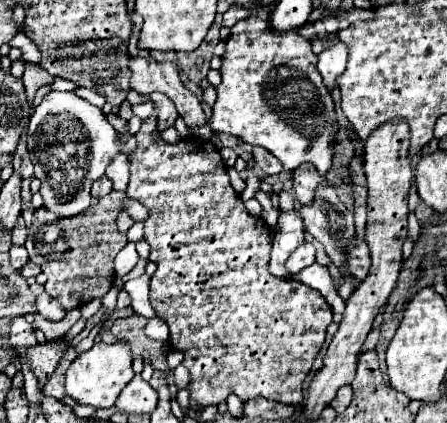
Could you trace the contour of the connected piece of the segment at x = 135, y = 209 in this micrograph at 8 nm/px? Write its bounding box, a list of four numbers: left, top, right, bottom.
[125,199,149,221]

